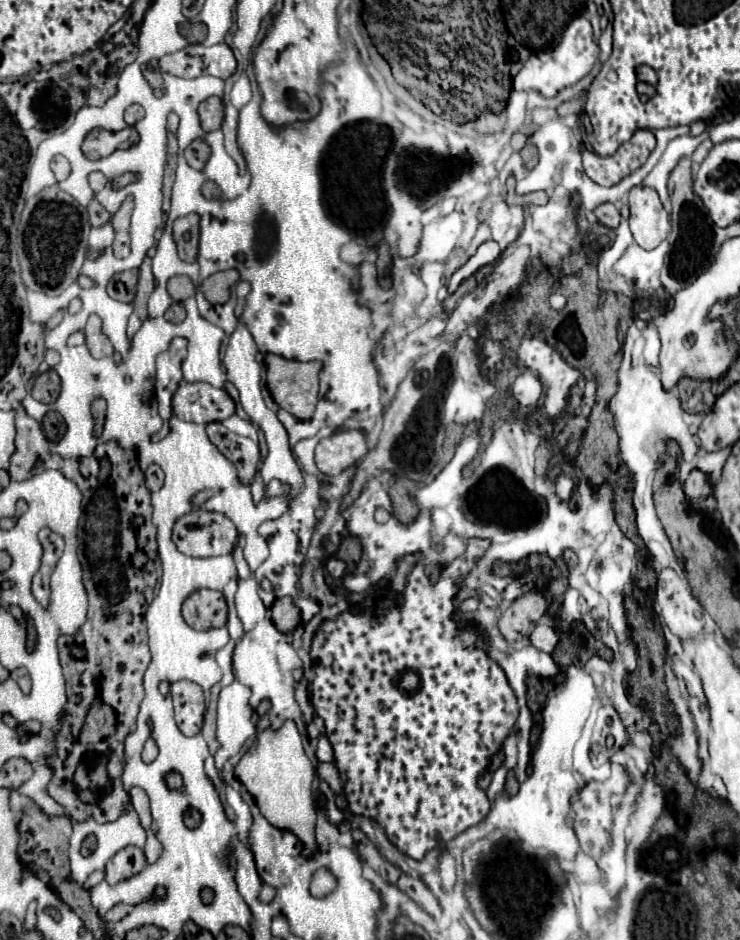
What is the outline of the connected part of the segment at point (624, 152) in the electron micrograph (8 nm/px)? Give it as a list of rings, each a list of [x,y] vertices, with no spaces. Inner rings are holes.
[[[636,131],[630,141],[620,145],[620,149],[612,157],[600,157],[592,151],[582,153],[584,171],[586,175],[600,183],[600,185],[616,185],[630,173],[634,173],[638,167],[644,165],[650,151],[656,147],[654,133],[650,131]]]

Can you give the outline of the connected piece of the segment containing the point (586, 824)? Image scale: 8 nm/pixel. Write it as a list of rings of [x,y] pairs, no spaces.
[[[612,765],[612,775],[608,781],[588,781],[574,797],[572,797],[572,827],[580,841],[580,847],[586,855],[598,859],[612,845],[612,795],[624,795],[630,783],[630,773],[622,765]]]

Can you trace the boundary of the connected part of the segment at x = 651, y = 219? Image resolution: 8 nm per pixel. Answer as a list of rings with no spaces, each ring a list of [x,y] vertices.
[[[650,187],[630,189],[630,231],[642,249],[654,249],[670,235],[670,215]]]

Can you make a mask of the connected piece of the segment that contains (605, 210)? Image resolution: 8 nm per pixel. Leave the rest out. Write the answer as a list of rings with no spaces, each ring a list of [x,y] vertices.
[[[602,203],[602,205],[598,205],[594,209],[594,215],[596,215],[596,219],[602,225],[606,225],[610,229],[616,229],[620,225],[620,211],[618,211],[618,207],[614,203]]]

